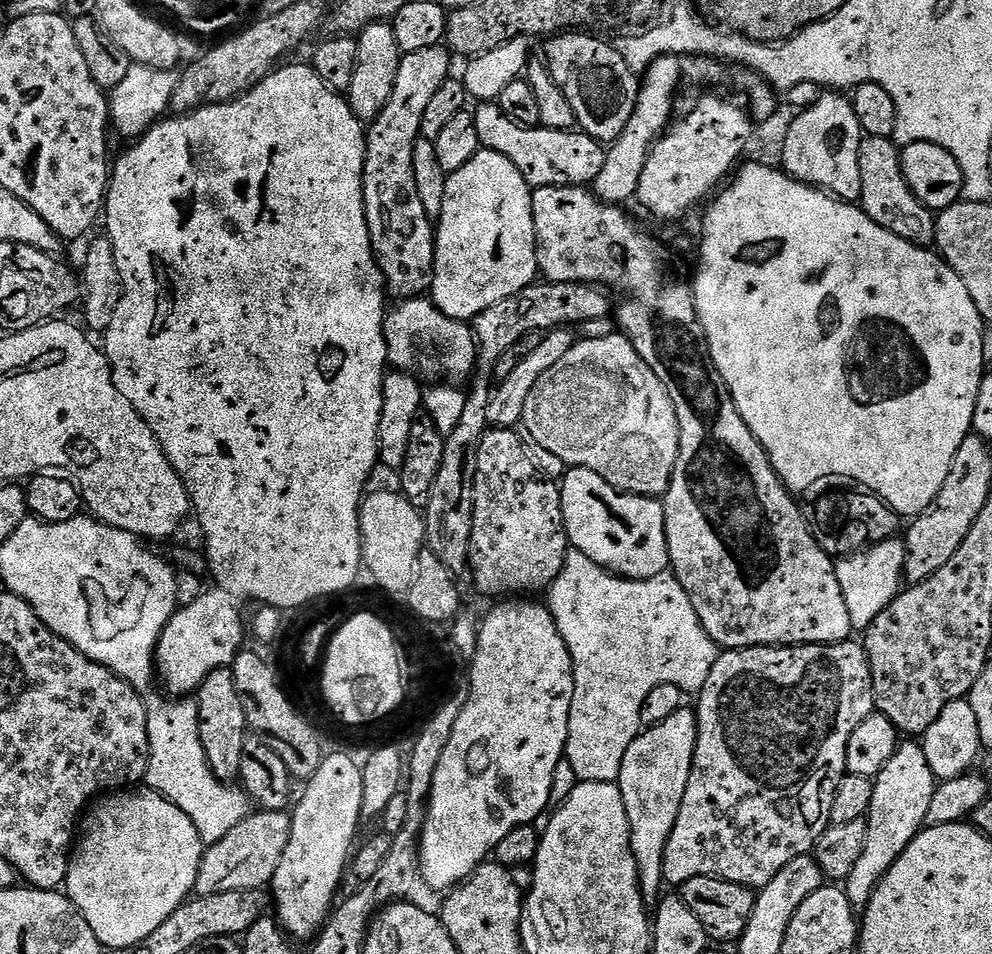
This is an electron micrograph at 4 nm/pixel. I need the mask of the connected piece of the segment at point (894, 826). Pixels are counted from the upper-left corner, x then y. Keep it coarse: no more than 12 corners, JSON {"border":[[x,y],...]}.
{"border":[[901,743],[874,777],[848,901],[868,907],[925,827],[938,781],[923,747]]}

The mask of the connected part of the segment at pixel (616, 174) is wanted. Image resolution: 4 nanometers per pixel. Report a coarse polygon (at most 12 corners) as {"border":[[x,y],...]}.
{"border":[[660,56],[643,73],[626,130],[607,145],[594,191],[635,197],[670,127],[683,80],[716,84],[720,60]]}

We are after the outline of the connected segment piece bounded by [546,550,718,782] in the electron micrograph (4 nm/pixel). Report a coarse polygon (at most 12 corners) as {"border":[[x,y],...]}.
{"border":[[572,550],[547,607],[570,650],[566,762],[619,781],[650,690],[700,693],[715,642],[671,571]]}

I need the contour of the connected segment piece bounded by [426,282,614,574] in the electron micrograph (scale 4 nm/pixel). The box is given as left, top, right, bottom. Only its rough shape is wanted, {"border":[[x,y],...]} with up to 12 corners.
{"border":[[534,282],[474,321],[478,371],[426,505],[426,548],[469,567],[478,446],[502,354],[606,318],[594,284]]}

